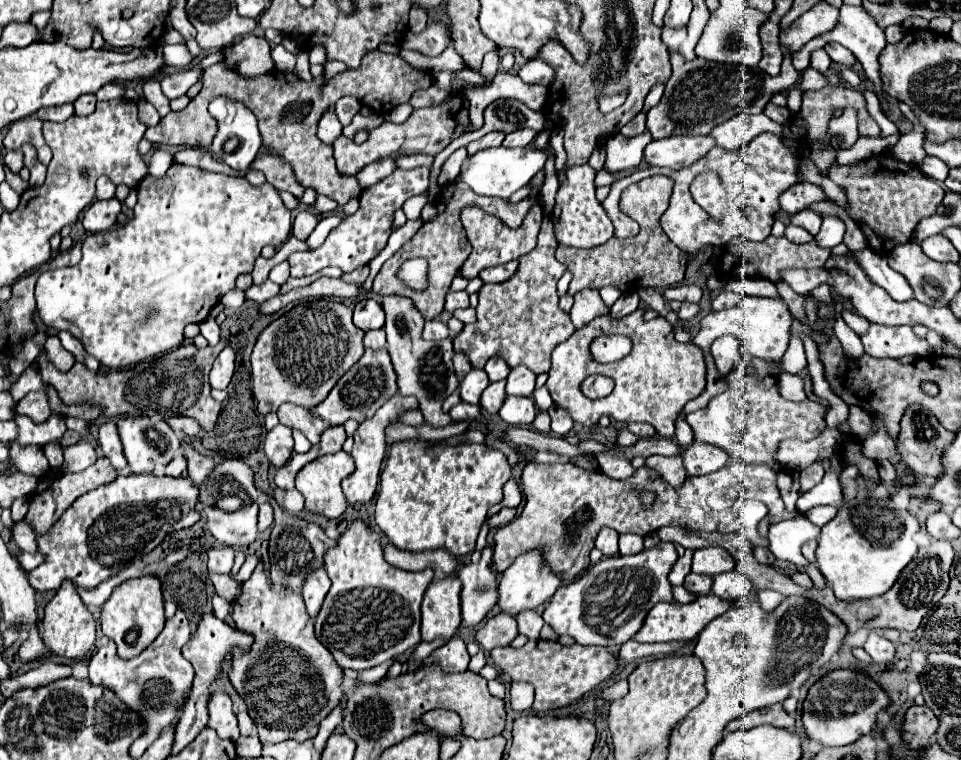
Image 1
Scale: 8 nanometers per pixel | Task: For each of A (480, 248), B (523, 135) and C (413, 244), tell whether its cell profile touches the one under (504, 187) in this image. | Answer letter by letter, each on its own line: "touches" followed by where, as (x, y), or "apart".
A: touches (533, 176)
B: touches (515, 147)
C: touches (478, 193)

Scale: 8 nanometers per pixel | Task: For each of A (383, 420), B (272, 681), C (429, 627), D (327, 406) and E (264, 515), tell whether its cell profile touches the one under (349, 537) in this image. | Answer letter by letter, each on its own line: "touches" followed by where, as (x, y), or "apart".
A: apart
B: touches (325, 646)
C: touches (420, 608)
D: apart
E: apart

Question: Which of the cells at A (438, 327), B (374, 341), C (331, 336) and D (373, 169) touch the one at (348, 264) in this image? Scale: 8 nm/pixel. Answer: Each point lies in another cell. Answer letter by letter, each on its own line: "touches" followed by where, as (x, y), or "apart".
A: apart
B: apart
C: apart
D: touches (380, 179)

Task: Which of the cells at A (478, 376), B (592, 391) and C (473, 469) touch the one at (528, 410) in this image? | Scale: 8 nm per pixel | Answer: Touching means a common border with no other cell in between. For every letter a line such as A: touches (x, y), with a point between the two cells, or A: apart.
A: apart
B: apart
C: apart

